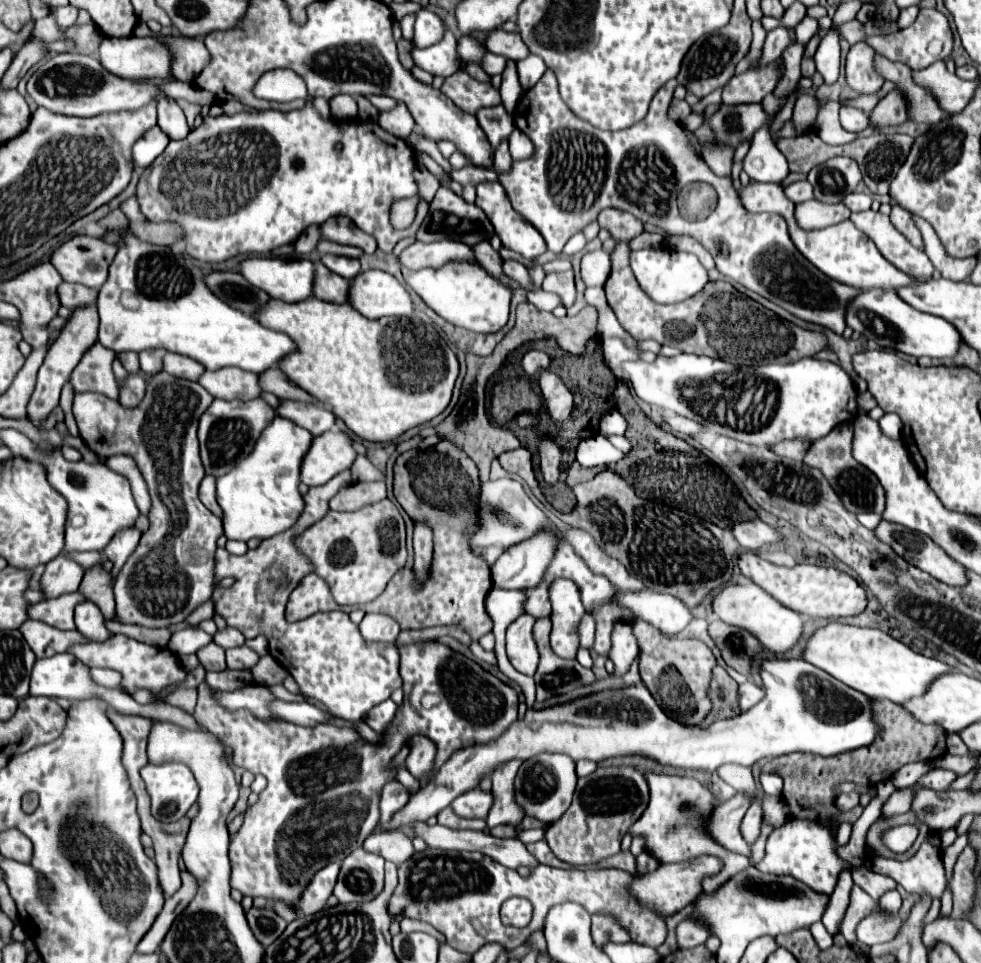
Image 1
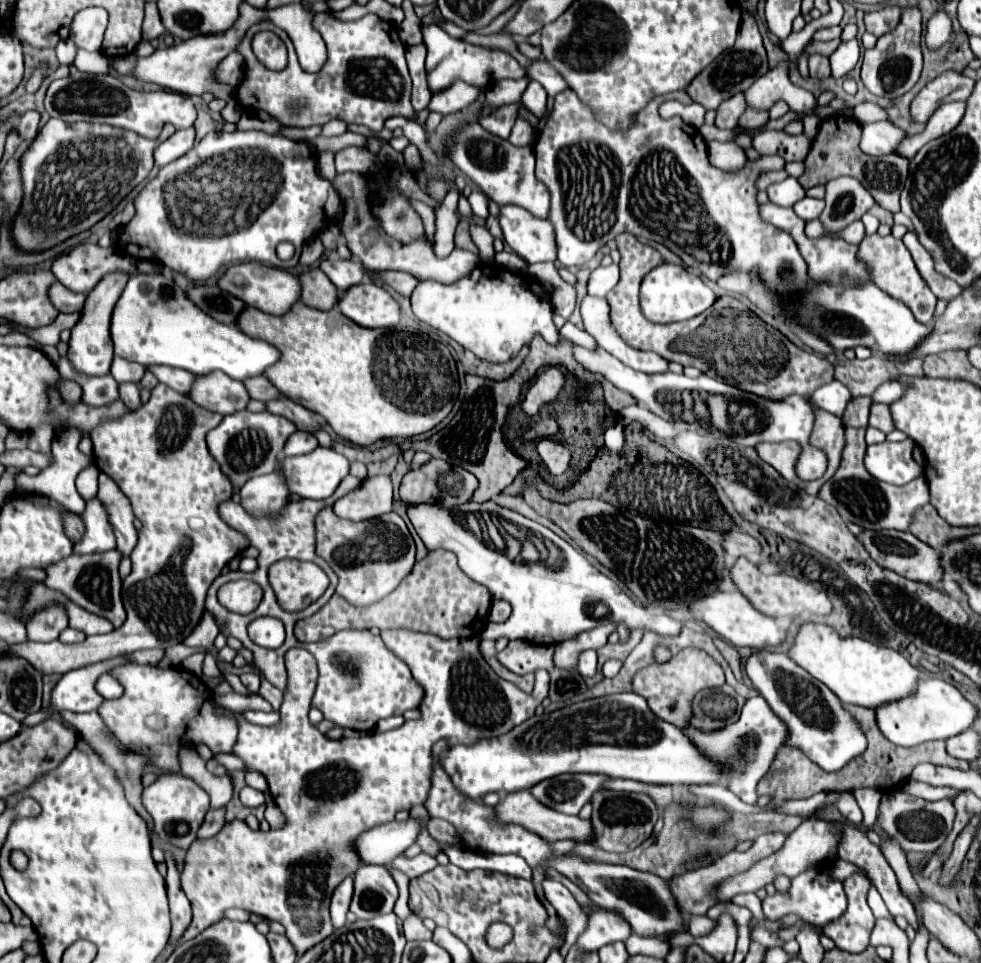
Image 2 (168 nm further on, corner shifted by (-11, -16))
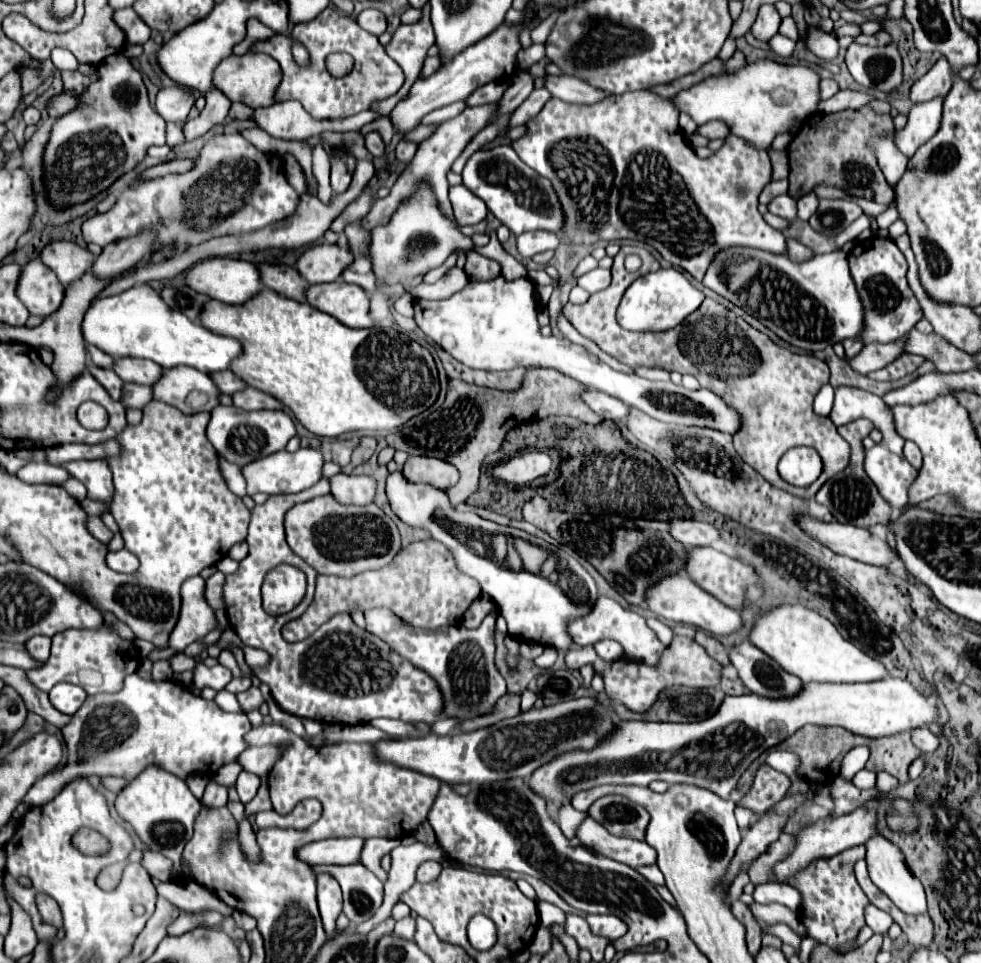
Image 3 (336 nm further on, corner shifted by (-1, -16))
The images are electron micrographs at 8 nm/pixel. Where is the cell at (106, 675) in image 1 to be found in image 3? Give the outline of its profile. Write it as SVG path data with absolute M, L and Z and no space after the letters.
M103 624L99 630L65 630L53 636L51 658L43 668L28 670L27 677L37 688L49 692L59 682L81 686L89 696L101 692L119 692L123 678L139 666L139 652L129 640L121 640Z

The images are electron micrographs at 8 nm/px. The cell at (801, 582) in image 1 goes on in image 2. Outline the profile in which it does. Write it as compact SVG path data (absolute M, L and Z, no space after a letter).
M739 558L731 568L729 568L729 576L733 580L733 584L741 590L741 594L753 604L753 608L757 608L761 614L765 616L799 616L801 612L811 612L811 614L829 614L831 612L831 602L827 600L827 592L817 590L815 586L801 582L793 576L787 574L761 574L759 568L749 562L747 558Z

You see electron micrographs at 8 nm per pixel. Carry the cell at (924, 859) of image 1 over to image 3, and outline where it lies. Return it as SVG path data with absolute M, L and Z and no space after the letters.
M869 904L865 908L865 920L867 920L867 926L873 928L875 934L885 934L889 930L889 926L893 924L891 916L887 912L881 912L877 906Z

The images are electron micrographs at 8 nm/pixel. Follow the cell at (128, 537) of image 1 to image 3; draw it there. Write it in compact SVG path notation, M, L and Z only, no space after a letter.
M81 460L81 462L65 462L61 464L73 478L81 480L87 488L87 498L103 502L105 512L111 512L111 500L115 494L111 482L111 470L105 460Z

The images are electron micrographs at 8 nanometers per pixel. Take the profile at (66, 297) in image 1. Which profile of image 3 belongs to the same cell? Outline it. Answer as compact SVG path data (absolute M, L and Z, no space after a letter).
M31 260L23 266L17 284L17 296L21 296L21 302L29 308L31 314L49 316L61 306L65 288L59 284L57 276L53 276L53 272L41 264L41 260Z

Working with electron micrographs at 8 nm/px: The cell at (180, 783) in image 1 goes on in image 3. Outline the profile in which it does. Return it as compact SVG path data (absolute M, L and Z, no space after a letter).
M149 766L149 768L145 768L145 772L141 772L141 776L131 780L119 792L119 796L115 800L115 808L117 808L119 816L135 828L137 836L149 850L159 852L159 854L167 856L169 860L173 860L175 872L183 874L181 852L183 852L187 840L193 836L193 824L201 812L201 804L191 794L185 780L181 780L179 776L173 776L171 772L165 772L157 766Z

